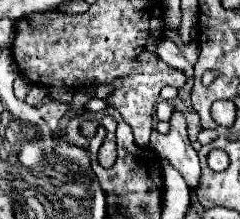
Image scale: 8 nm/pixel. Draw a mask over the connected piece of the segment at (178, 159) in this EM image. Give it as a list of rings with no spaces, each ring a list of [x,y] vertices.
[[[174,109],[168,125],[170,125],[170,131],[166,135],[160,131],[152,131],[150,149],[158,157],[170,161],[170,165],[182,173],[188,187],[196,189],[198,179],[200,179],[200,163],[188,139],[188,127],[186,127],[184,113]]]

